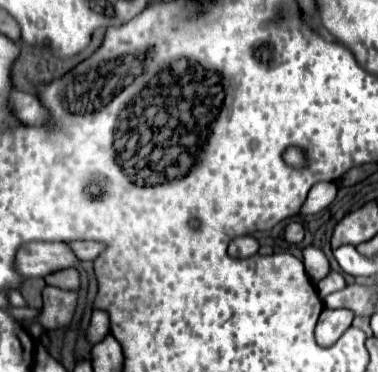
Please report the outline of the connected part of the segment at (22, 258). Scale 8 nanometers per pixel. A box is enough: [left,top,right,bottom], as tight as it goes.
[16,243,78,277]

